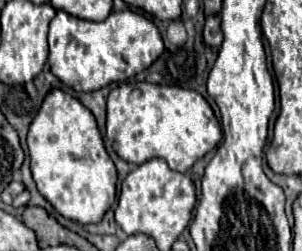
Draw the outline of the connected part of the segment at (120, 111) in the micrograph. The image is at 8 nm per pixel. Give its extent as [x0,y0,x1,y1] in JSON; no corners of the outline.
[106,83,222,173]

